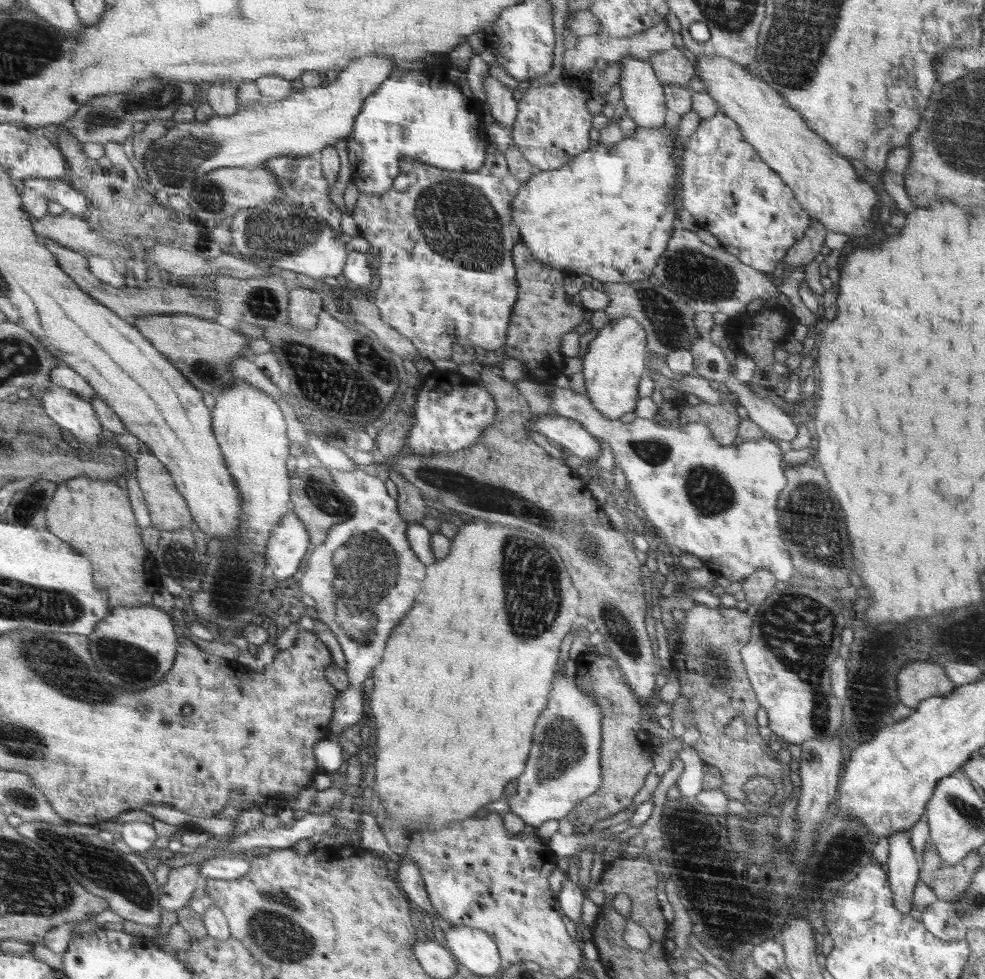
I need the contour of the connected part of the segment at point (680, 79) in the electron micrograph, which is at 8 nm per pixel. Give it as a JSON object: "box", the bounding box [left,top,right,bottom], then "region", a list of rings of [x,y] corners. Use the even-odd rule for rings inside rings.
{"box":[648,47,696,87],"region":[[[676,47],[652,56],[648,64],[663,86],[680,85],[688,87],[696,76],[696,68],[691,56]]]}

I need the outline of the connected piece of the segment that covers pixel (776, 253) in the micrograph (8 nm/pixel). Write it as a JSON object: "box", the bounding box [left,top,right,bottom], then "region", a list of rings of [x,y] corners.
{"box":[682,112,812,273],"region":[[[716,112],[713,118],[701,119],[698,129],[688,138],[682,155],[682,207],[695,218],[699,228],[718,238],[719,246],[763,273],[780,269],[785,254],[804,237],[812,221],[796,199],[796,192],[766,163],[746,138],[740,125]]]}

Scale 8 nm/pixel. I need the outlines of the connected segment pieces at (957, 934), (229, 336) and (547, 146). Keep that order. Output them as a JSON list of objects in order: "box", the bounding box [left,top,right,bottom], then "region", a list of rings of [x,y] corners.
[{"box":[920,899,969,942],"region":[[[937,899],[930,904],[920,917],[928,932],[944,942],[959,941],[965,938],[969,931],[954,910],[953,903]]]},{"box":[133,314,251,396],"region":[[[191,314],[140,316],[138,320],[134,320],[133,326],[141,331],[202,394],[218,396],[223,388],[228,389],[230,385],[236,384],[239,379],[231,375],[228,364],[236,357],[250,354],[245,350],[251,339],[241,331],[220,326],[216,321],[200,320]]]},{"box":[511,76,597,171],"region":[[[576,76],[562,79],[554,85],[536,88],[532,85],[517,102],[517,119],[511,136],[524,157],[536,171],[562,168],[577,154],[591,149],[597,141],[594,129],[594,110],[590,110],[590,98],[594,98],[594,78]]]}]

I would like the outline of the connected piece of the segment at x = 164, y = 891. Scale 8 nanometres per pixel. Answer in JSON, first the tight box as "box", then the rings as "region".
{"box":[161,862,205,911],"region":[[[205,862],[171,869],[168,880],[161,886],[162,910],[177,911],[188,904],[202,881],[200,870]]]}

